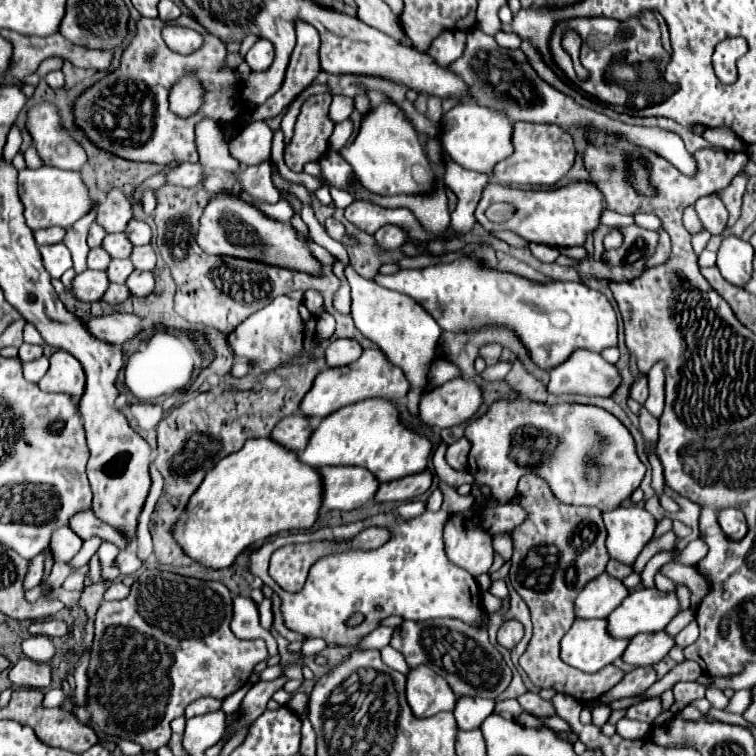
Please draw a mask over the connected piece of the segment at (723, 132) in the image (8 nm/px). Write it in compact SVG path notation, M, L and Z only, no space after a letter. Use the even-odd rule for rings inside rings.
M706 128L702 132L702 136L704 136L704 140L708 140L728 152L744 152L746 150L744 142L728 128Z

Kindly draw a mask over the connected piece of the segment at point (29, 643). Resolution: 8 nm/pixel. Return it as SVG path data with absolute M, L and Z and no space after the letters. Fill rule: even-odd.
M44 635L31 636L21 643L22 652L37 662L48 662L55 654L55 646L50 638Z

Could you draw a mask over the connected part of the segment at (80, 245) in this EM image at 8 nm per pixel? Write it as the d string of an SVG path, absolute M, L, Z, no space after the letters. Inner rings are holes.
M92 210L88 216L84 216L84 220L78 220L72 228L68 228L66 232L66 238L64 238L64 244L70 248L72 252L72 260L74 260L74 272L80 274L84 270L88 270L86 266L86 256L90 252L88 244L86 244L86 234L88 234L88 228L90 224L94 222L96 210Z

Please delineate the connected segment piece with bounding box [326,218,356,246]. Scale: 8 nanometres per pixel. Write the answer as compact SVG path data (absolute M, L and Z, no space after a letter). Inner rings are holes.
M328 218L328 220L326 220L326 232L330 234L330 238L342 242L342 244L346 244L346 246L354 246L354 244L356 244L352 238L346 238L344 226L342 226L338 220L334 220L334 218Z

